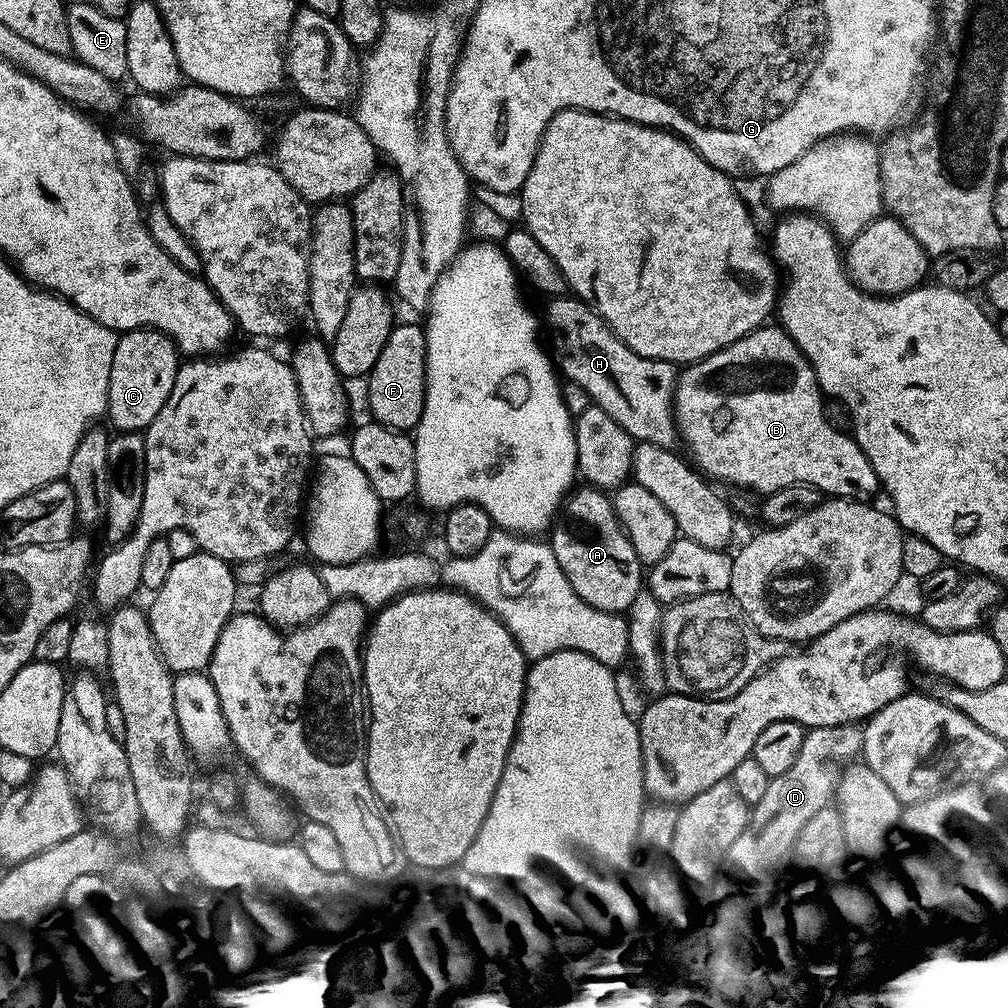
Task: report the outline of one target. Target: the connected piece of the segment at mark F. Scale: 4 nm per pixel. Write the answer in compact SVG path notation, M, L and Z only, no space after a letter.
M397 323L378 362L374 362L372 371L366 377L368 383L368 408L372 411L371 419L377 424L397 430L415 429L422 418L424 409L424 363L426 362L425 329L416 324Z

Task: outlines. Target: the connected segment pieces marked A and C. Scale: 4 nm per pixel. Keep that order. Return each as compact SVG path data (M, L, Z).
M595 486L583 487L577 487L567 497L558 519L551 525L554 558L558 558L558 566L562 566L570 586L586 603L600 612L627 613L642 590L640 559L620 526L611 499Z
M134 328L125 332L116 341L114 362L110 366L108 387L108 410L106 420L120 432L140 432L162 410L170 390L174 386L178 367L178 349L165 332L154 328Z

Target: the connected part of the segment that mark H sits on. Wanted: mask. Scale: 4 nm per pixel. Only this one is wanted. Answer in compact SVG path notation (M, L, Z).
M565 294L547 302L549 303L548 324L552 327L552 344L556 347L554 360L559 371L565 377L568 375L567 379L571 383L582 386L586 394L590 394L593 405L606 410L606 414L610 414L610 418L614 418L614 422L618 422L618 426L622 426L622 430L626 430L626 434L630 434L633 441L672 448L675 440L678 440L678 429L672 409L674 384L670 376L668 380L668 371L670 371L668 361L651 360L630 350L630 346L623 344L604 323L604 319L597 314L596 309L579 298Z

